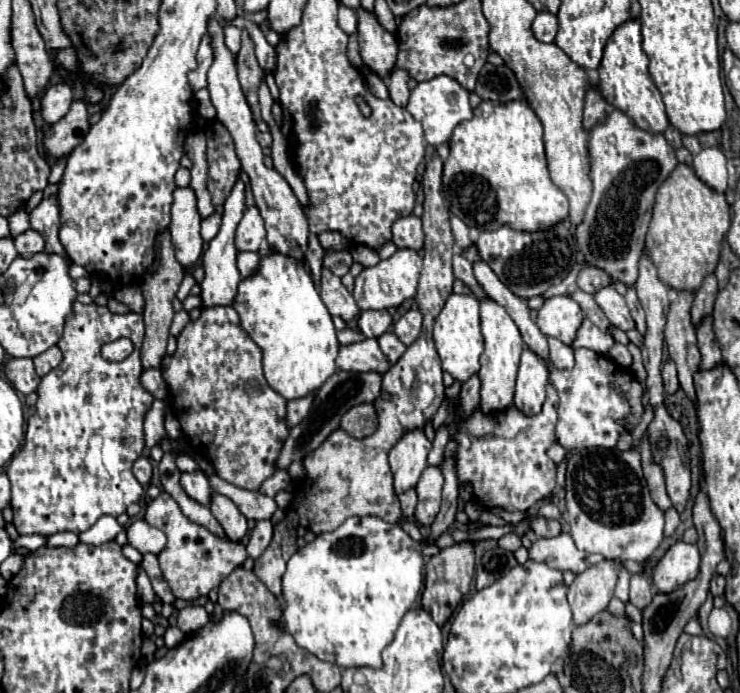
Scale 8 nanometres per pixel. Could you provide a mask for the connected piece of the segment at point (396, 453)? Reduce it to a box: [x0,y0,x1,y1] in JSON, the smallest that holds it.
[388,431,432,495]

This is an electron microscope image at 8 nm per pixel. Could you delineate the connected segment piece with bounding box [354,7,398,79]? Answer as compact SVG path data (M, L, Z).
M358 7L354 9L354 13L358 19L358 45L362 61L384 79L392 73L394 55L398 53L398 41L378 23L374 11Z

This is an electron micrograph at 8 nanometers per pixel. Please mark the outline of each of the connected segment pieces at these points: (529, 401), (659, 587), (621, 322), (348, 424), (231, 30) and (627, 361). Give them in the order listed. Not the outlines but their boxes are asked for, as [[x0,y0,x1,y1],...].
[[514,349,548,415],[654,541,700,593],[594,287,634,331],[340,403,378,439],[224,25,242,55],[608,343,632,367]]

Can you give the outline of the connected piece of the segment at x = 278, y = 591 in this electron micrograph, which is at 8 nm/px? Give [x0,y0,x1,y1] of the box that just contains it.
[254,543,284,599]

